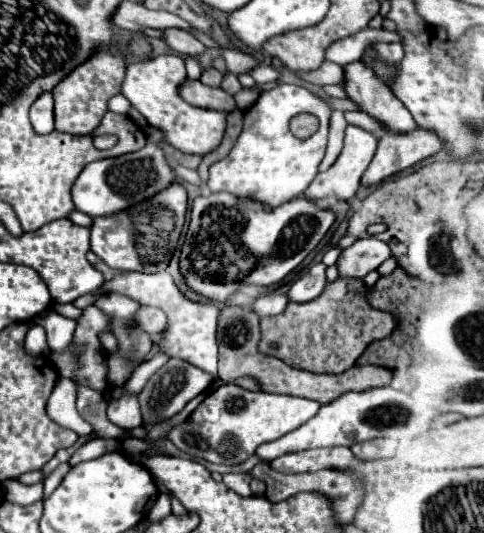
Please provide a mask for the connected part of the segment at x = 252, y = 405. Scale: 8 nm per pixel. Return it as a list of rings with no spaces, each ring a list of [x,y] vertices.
[[[225,384],[213,390],[209,398],[197,406],[191,418],[173,428],[167,438],[191,458],[203,458],[215,464],[241,464],[253,456],[261,444],[277,440],[313,418],[319,406],[319,402],[307,398],[251,392],[235,384]]]

